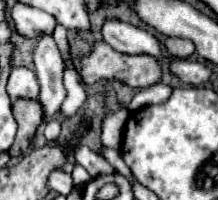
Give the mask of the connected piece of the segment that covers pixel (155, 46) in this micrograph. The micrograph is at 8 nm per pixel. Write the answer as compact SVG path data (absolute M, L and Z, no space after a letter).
M106 20L102 24L104 40L122 54L150 54L162 60L160 42L146 30L126 24L122 20Z

